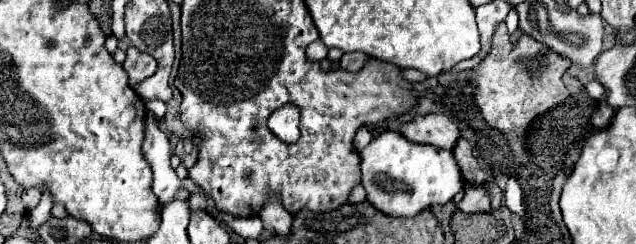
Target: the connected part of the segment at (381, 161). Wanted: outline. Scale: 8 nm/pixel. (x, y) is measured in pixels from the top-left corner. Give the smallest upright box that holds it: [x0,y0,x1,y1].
[360,130,464,216]

